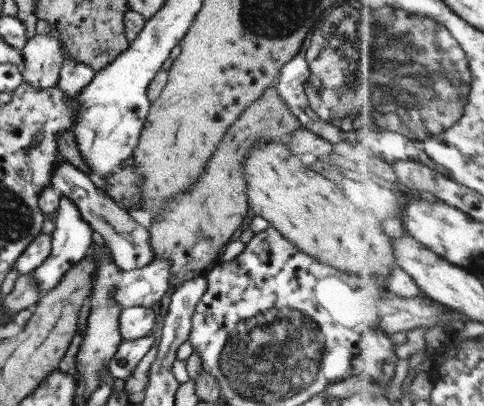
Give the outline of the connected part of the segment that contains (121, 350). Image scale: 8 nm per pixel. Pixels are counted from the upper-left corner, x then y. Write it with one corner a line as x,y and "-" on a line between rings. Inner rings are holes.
150,334
135,340
122,340
110,358
106,371
112,379
129,378
138,362
151,350
152,345
153,337

